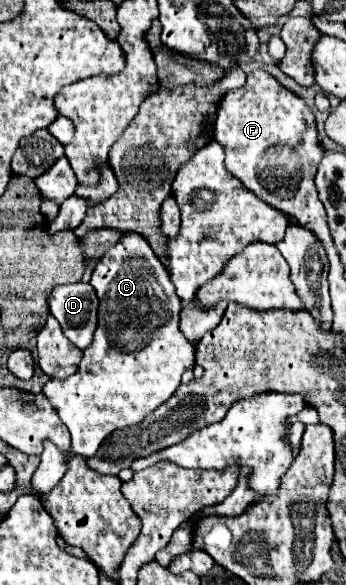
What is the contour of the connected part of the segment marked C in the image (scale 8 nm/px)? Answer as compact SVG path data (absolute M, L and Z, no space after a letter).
M124 232L120 242L96 264L90 282L100 300L94 340L84 350L76 374L44 386L46 398L72 434L72 446L64 454L53 443L44 442L40 466L32 478L38 494L48 494L62 480L68 458L90 458L112 430L134 426L164 404L180 386L182 372L194 366L194 346L178 328L180 298L144 236Z

